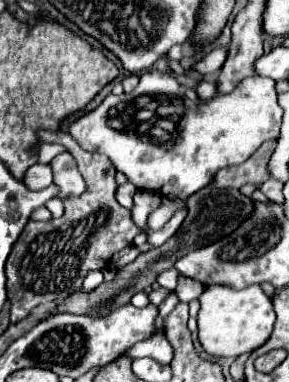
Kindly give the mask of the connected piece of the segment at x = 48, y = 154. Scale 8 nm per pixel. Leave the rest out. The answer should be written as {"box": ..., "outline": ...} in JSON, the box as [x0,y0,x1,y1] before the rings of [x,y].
{"box":[37,143,67,163],"outline":[[[41,143],[37,147],[37,159],[39,163],[49,163],[59,151],[67,151],[63,145],[53,145],[53,143]]]}

